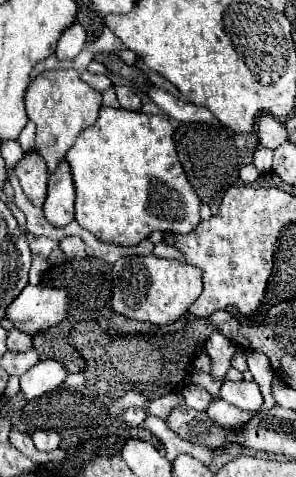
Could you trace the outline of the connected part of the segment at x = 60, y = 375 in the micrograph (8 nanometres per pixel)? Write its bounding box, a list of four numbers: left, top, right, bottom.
[20,360,68,400]

